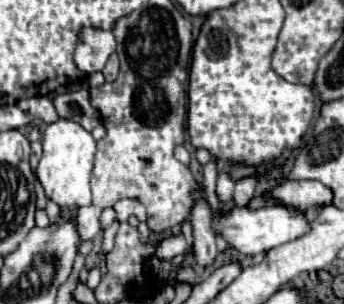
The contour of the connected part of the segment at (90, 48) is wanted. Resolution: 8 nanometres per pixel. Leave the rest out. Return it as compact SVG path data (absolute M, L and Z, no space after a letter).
M82 29L80 43L74 49L74 61L78 69L86 71L86 75L92 75L94 71L102 71L108 57L114 53L117 43L114 41L112 31L102 29Z

